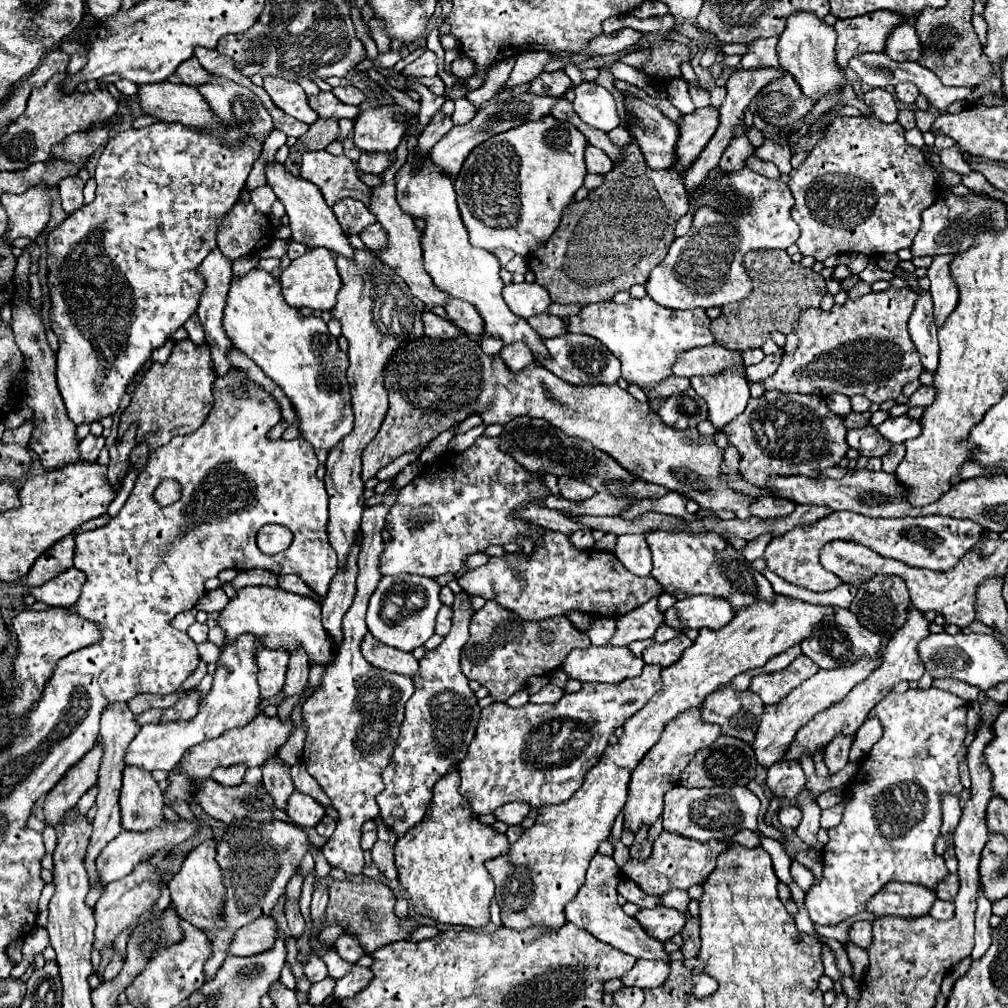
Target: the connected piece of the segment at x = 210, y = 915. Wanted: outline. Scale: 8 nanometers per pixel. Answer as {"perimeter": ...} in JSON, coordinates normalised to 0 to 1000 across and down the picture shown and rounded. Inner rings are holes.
{"perimeter":[[[203,833],[186,847],[180,863],[168,875],[168,883],[172,899],[176,901],[182,913],[191,917],[193,921],[221,919],[221,913],[217,911],[217,901],[219,901],[219,891],[223,891],[223,879],[219,879],[219,863],[215,861],[213,855],[213,833]]]}

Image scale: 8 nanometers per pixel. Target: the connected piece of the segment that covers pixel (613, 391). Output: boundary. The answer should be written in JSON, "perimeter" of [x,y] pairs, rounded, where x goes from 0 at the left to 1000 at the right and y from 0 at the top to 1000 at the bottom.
{"perimeter":[[[461,331],[461,333],[455,333],[455,335],[449,335],[449,337],[432,337],[432,335],[420,333],[418,337],[410,337],[410,339],[402,341],[402,345],[396,345],[396,347],[390,351],[390,357],[386,359],[386,365],[382,365],[382,381],[384,381],[384,387],[386,387],[386,409],[384,409],[384,413],[382,413],[382,417],[380,417],[380,421],[378,421],[374,433],[368,437],[368,440],[366,440],[366,442],[362,444],[362,448],[360,448],[360,468],[358,468],[360,478],[372,474],[372,470],[374,470],[380,462],[384,462],[388,456],[392,456],[394,452],[398,452],[398,450],[402,450],[402,448],[408,448],[408,446],[412,446],[414,442],[418,442],[418,440],[430,437],[430,435],[436,433],[439,427],[447,425],[447,423],[453,421],[453,419],[459,419],[459,417],[461,417],[463,413],[467,413],[467,411],[475,411],[483,423],[485,423],[485,421],[503,421],[503,419],[505,419],[507,415],[511,415],[511,413],[529,413],[529,415],[541,415],[545,421],[549,421],[551,425],[559,427],[563,433],[572,433],[572,435],[576,435],[576,437],[586,438],[590,444],[594,444],[594,446],[598,446],[600,450],[604,450],[606,454],[610,454],[610,456],[612,456],[622,468],[626,468],[628,472],[632,472],[632,474],[636,474],[636,476],[640,476],[640,478],[654,480],[654,482],[660,482],[660,484],[664,484],[664,486],[676,488],[676,490],[680,490],[682,494],[689,496],[689,498],[691,498],[695,504],[699,504],[699,506],[707,506],[707,508],[725,506],[725,508],[729,508],[731,514],[743,514],[745,512],[743,502],[751,496],[751,494],[739,492],[739,490],[735,490],[735,488],[729,488],[729,486],[723,484],[723,480],[717,476],[717,466],[715,466],[715,462],[717,462],[717,446],[707,438],[707,433],[693,431],[691,425],[670,427],[670,425],[666,425],[666,423],[662,423],[662,421],[656,421],[656,417],[652,417],[652,411],[646,407],[644,401],[632,399],[622,387],[616,387],[612,381],[608,381],[608,383],[580,383],[580,385],[578,385],[578,383],[566,383],[566,381],[561,381],[557,375],[549,373],[543,365],[539,365],[539,363],[535,363],[535,361],[525,361],[525,365],[521,365],[521,369],[515,369],[513,373],[509,373],[509,371],[501,365],[501,359],[499,359],[495,353],[489,353],[489,355],[487,355],[487,353],[481,353],[479,347],[477,347],[477,343],[475,343],[475,339],[469,337],[469,335],[465,335],[463,331]]]}

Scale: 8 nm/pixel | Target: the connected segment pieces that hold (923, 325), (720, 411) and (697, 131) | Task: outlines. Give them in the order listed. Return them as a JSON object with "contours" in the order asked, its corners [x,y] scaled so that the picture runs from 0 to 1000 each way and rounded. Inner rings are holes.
{"contours":[[[[912,292],[906,312],[902,315],[902,331],[906,341],[910,343],[916,365],[928,369],[932,359],[932,341],[930,323],[926,321],[926,300],[922,292]]],[[[719,369],[711,373],[688,373],[688,387],[701,401],[701,417],[715,427],[731,411],[735,411],[743,397],[743,381],[733,369]]],[[[701,105],[695,109],[689,109],[684,115],[678,115],[674,125],[674,141],[672,141],[672,161],[676,167],[682,167],[689,155],[699,147],[699,143],[705,139],[713,123],[713,107]]]]}

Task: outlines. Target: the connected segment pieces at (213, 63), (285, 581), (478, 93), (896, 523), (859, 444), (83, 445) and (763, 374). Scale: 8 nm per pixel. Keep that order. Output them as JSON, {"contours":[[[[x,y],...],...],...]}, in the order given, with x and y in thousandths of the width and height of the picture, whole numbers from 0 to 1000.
{"contours":[[[[197,48],[197,50],[195,50],[195,58],[197,58],[197,62],[203,65],[203,69],[205,69],[207,73],[223,75],[223,77],[231,79],[231,81],[237,83],[237,85],[245,85],[247,89],[253,87],[251,91],[257,91],[257,85],[253,85],[245,75],[239,75],[239,71],[231,65],[231,60],[227,60],[227,58],[223,58],[223,56],[217,56],[215,50],[207,52],[207,50],[203,50],[203,48]]],[[[285,569],[285,571],[277,571],[277,583],[281,583],[283,587],[291,587],[291,589],[299,589],[299,591],[311,591],[311,595],[316,595],[316,591],[313,591],[313,587],[299,577],[299,573]]],[[[501,58],[501,60],[493,62],[493,63],[489,63],[487,69],[485,69],[485,73],[483,73],[481,83],[479,83],[477,87],[465,91],[463,97],[465,97],[471,105],[477,105],[479,101],[487,99],[495,89],[499,89],[501,81],[503,81],[503,77],[505,77],[505,73],[507,73],[507,69],[509,69],[509,63],[511,63],[511,58]]],[[[828,507],[807,522],[789,522],[777,532],[769,532],[759,544],[759,558],[765,567],[777,575],[801,585],[820,587],[834,579],[832,571],[826,571],[813,560],[813,546],[822,536],[842,536],[868,546],[874,552],[888,554],[908,563],[920,563],[930,567],[943,565],[975,532],[977,524],[965,516],[947,516],[943,512],[900,512],[888,516],[864,516],[842,507]]],[[[860,421],[858,425],[852,427],[842,427],[840,438],[856,452],[876,452],[886,442],[886,438],[876,435],[866,421]]],[[[86,431],[86,433],[84,433],[80,438],[78,438],[80,456],[94,458],[102,442],[104,442],[104,435],[102,435],[102,433],[92,433],[92,431]]],[[[765,351],[765,353],[759,353],[759,355],[757,355],[753,361],[739,365],[741,375],[743,375],[745,379],[753,379],[753,377],[763,375],[765,371],[769,371],[771,363],[775,361],[775,355],[777,355],[775,351]]]]}

